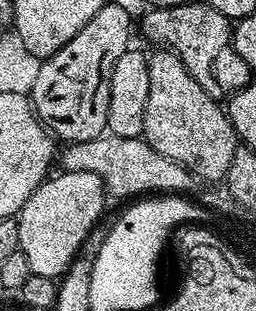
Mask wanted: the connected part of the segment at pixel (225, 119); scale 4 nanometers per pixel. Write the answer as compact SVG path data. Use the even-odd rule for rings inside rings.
M156 50L148 56L150 66L150 94L146 101L146 122L143 139L147 140L158 154L181 164L197 181L223 181L234 159L238 137L232 120L223 103L215 96L206 94L198 82L182 66L176 53L171 50Z

